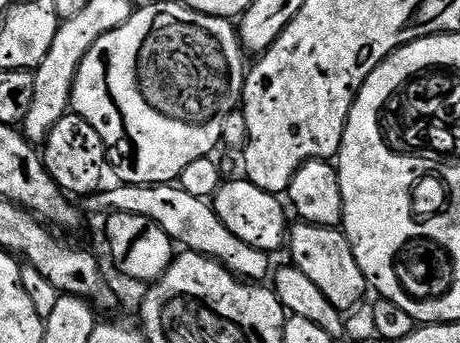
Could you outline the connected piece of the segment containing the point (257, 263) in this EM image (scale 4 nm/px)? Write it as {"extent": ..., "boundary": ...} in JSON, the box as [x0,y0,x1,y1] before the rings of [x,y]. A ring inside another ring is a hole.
{"extent":[87,184,272,283],"boundary":[[[127,184],[105,191],[96,193],[87,200],[90,210],[100,215],[118,211],[148,217],[149,220],[160,225],[177,244],[199,255],[206,255],[217,260],[235,275],[254,283],[260,283],[269,278],[272,271],[269,261],[271,258],[265,252],[244,245],[223,225],[209,202],[185,193],[181,187],[171,184],[159,184],[156,187],[138,187]]]}

